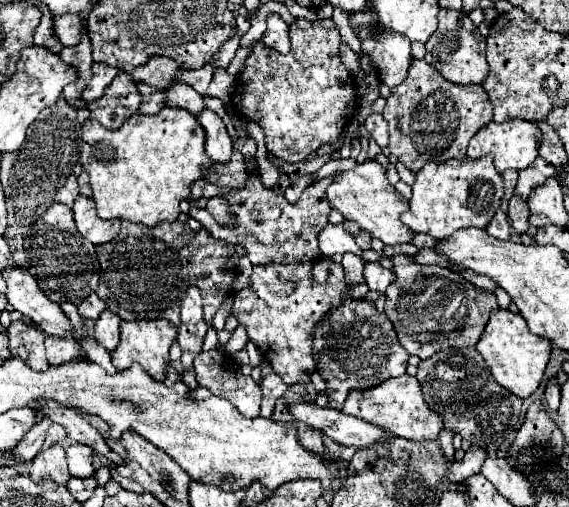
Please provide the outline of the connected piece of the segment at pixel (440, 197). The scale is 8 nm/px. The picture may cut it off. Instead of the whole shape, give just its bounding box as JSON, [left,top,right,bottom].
[402,155,504,239]

